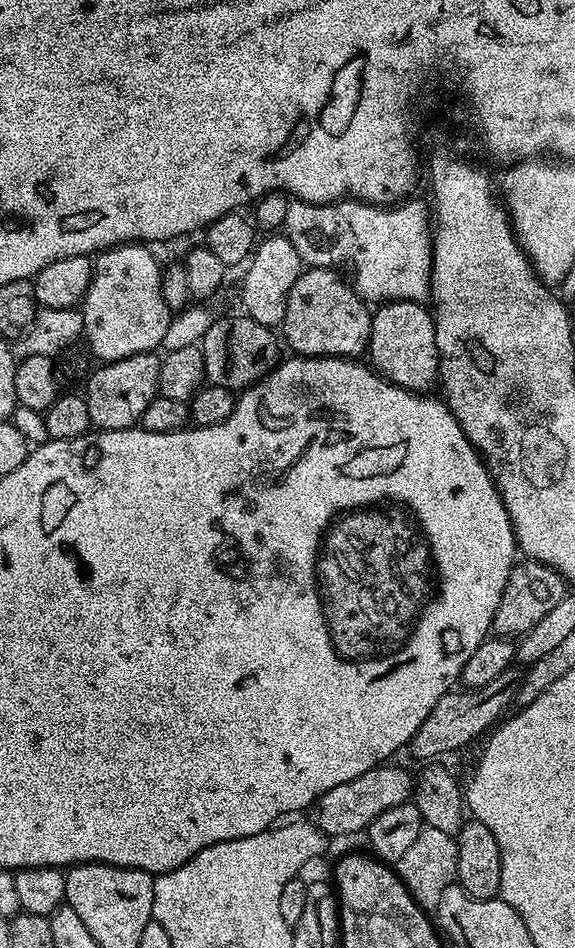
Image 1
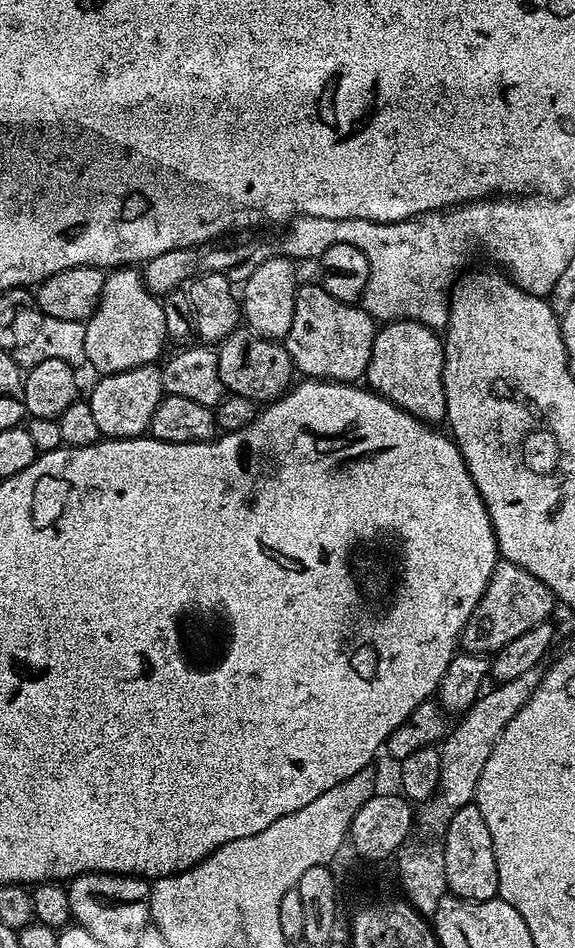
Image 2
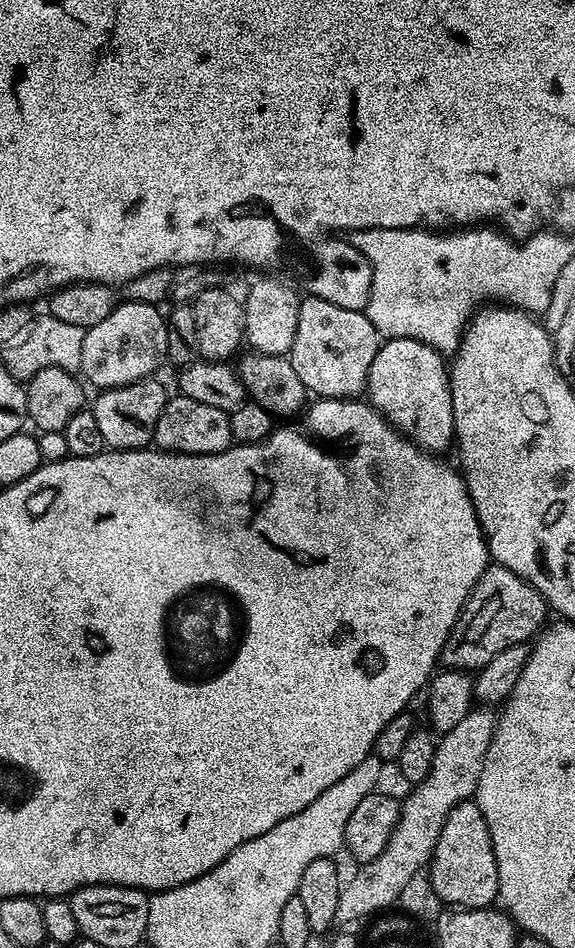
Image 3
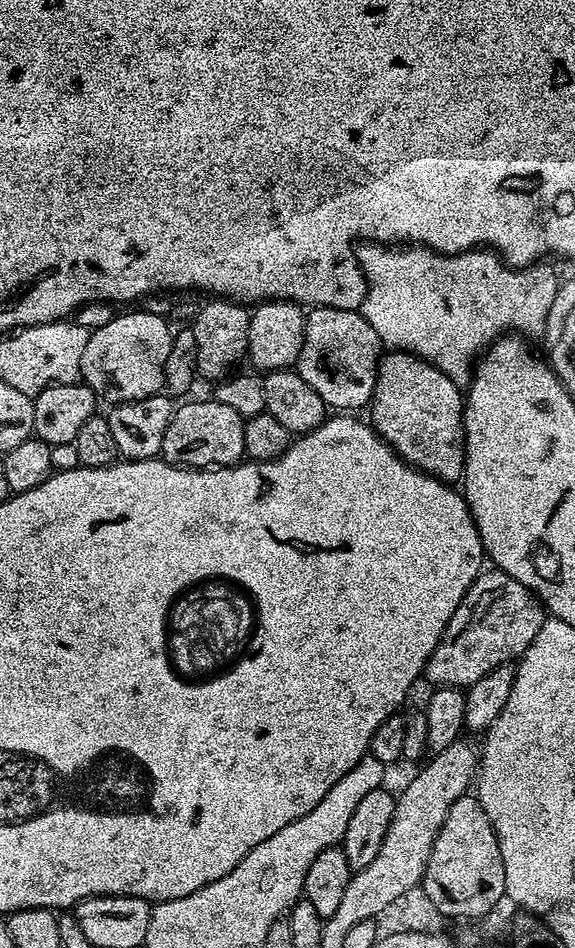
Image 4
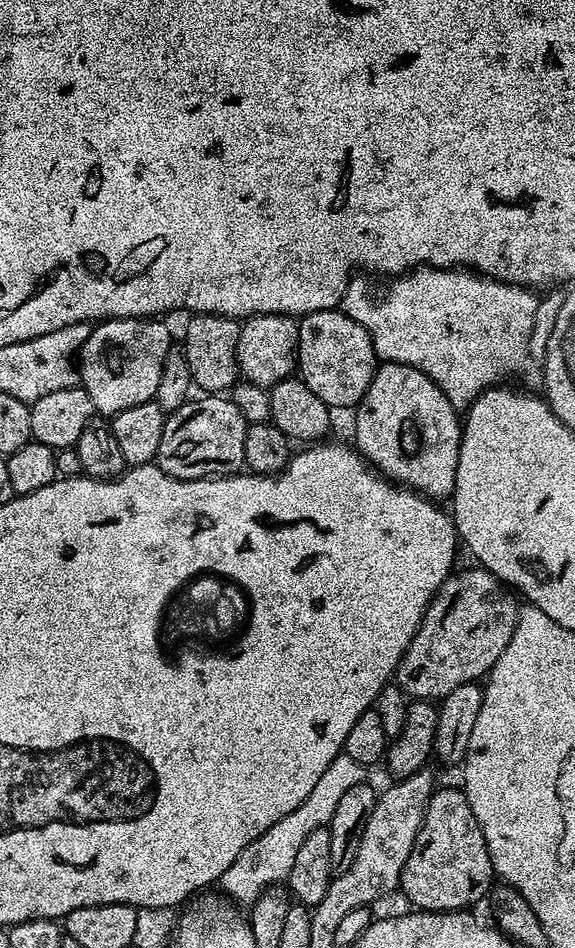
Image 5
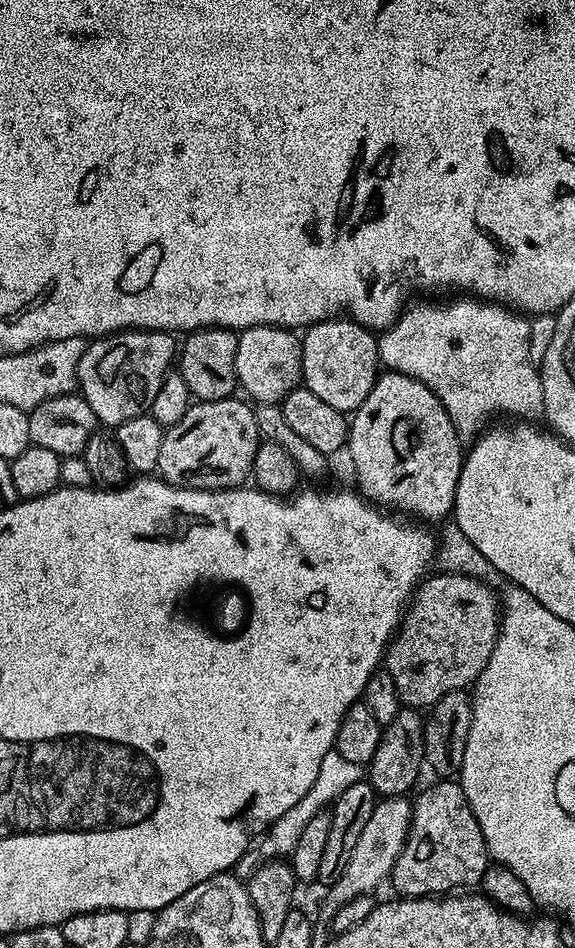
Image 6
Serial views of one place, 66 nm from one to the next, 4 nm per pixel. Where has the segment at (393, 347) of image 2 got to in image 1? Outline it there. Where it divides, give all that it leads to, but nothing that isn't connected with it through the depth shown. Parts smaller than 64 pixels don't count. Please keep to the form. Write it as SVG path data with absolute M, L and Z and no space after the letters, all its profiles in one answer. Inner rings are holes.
M390 300L372 312L372 329L366 349L367 359L371 367L385 380L390 380L400 388L407 388L409 392L427 393L432 383L437 383L440 372L440 355L436 345L436 321L433 313L424 309L423 303L415 300Z

